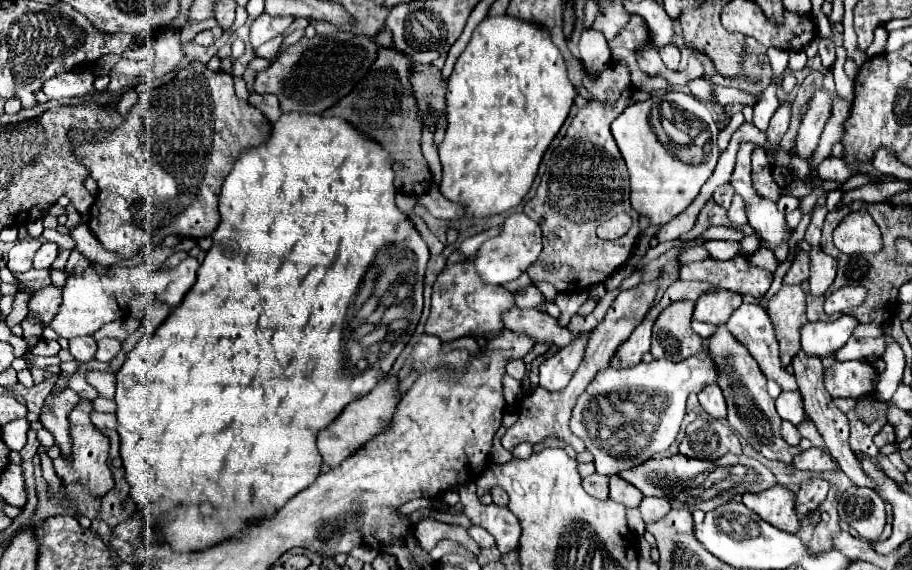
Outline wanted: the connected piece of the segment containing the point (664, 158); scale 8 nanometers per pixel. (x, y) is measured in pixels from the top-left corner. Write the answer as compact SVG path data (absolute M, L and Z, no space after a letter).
M651 100L637 102L625 112L613 120L611 132L613 138L621 150L621 156L629 170L629 184L631 184L631 206L641 214L649 216L651 224L667 224L671 218L681 214L699 194L701 186L709 180L713 174L713 168L717 164L717 146L711 142L711 152L707 154L707 160L703 164L685 164L673 154L665 150L665 146L657 140L655 132L649 126L649 114L651 114Z

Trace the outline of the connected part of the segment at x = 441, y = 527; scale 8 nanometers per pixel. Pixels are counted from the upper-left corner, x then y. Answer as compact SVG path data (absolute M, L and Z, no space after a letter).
M424 517L415 525L413 533L425 552L431 552L439 540L447 538L469 548L473 554L479 554L479 546L469 538L462 526L446 524L433 517Z

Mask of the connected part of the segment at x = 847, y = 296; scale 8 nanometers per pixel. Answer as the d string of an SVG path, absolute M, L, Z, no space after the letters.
M857 286L839 288L831 296L827 296L825 310L829 310L829 314L837 314L841 310L853 310L865 302L865 296L867 296L867 290L861 286L859 288Z

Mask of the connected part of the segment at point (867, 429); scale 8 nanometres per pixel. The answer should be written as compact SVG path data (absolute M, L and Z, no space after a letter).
M849 414L849 426L851 426L851 438L849 444L853 448L853 452L863 452L871 458L879 456L879 448L873 444L873 436L879 432L879 428L883 428L887 420L879 420L877 424L861 424L861 420L857 420L857 416Z

